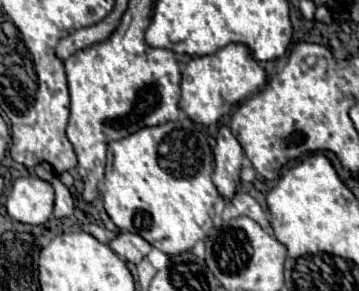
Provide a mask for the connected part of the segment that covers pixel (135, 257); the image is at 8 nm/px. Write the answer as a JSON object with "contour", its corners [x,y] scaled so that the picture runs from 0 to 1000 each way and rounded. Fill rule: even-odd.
{"contour":[[[337,797],[309,838],[304,838],[337,887],[387,907],[421,859],[426,845],[398,825],[387,804],[365,804],[365,797]]]}

